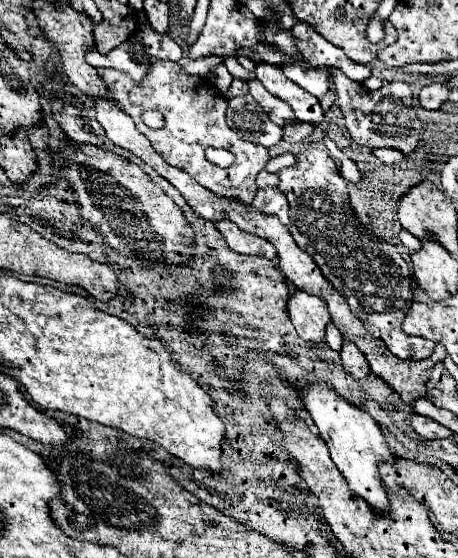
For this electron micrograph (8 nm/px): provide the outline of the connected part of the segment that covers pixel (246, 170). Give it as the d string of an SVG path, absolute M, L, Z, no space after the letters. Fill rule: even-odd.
M132 35L128 39L128 43L130 43L128 51L130 51L132 59L134 61L144 59L148 63L148 73L142 77L142 81L134 81L130 75L116 71L116 69L100 69L100 67L96 69L100 73L100 77L106 81L108 89L112 93L112 101L118 105L118 109L122 109L124 113L128 113L134 119L136 129L152 143L152 147L162 155L162 159L168 165L186 171L202 187L206 187L208 191L224 197L224 199L244 201L244 205L250 205L252 197L256 193L256 175L266 167L266 163L270 159L268 149L240 139L236 135L236 131L232 131L226 125L228 103L226 103L224 95L218 93L214 85L210 85L208 79L184 73L180 69L180 65L174 61L150 57L146 53L140 37L136 37L136 35ZM146 109L160 111L166 119L166 127L148 129L142 123L142 111L146 111ZM206 147L230 149L236 157L234 165L230 165L228 169L220 169L220 167L208 163L204 157Z

